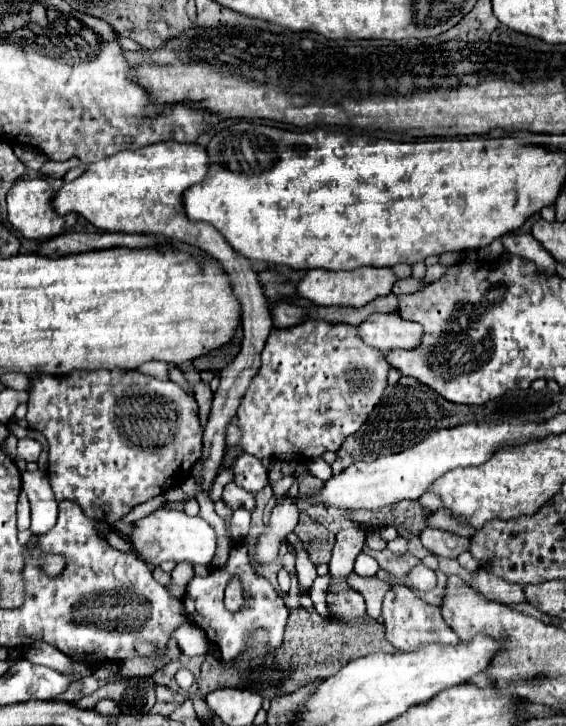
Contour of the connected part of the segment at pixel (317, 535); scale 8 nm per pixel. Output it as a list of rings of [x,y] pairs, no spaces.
[[[300,512],[300,522],[294,530],[294,534],[300,538],[300,542],[304,544],[310,562],[328,562],[328,538],[334,542],[334,534],[328,532],[322,524],[314,522],[306,512]]]

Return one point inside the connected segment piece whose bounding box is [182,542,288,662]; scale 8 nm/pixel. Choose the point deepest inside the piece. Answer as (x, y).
(263, 608)

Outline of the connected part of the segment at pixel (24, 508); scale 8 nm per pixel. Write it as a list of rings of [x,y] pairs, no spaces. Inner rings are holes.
[[[22,492],[18,500],[18,530],[26,530],[28,526],[30,526],[30,504],[26,494]]]

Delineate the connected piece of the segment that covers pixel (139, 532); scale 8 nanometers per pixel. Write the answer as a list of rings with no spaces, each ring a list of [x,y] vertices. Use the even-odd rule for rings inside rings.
[[[158,508],[152,514],[134,522],[134,528],[126,536],[126,540],[134,546],[138,556],[152,566],[158,566],[164,560],[174,560],[174,562],[188,560],[192,564],[210,566],[216,552],[216,534],[200,516],[192,518],[186,516],[182,510],[170,510],[170,508]]]

